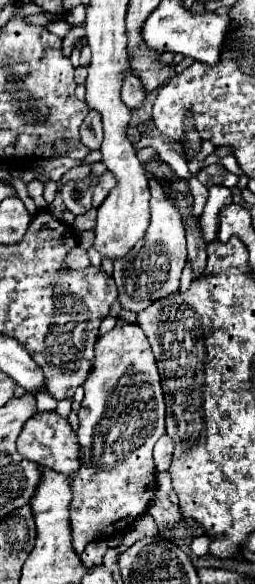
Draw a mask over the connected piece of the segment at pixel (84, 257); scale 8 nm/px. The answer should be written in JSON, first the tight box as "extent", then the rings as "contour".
{"extent":[64,245,90,271],"contour":[[[78,245],[78,247],[74,247],[74,249],[70,249],[70,251],[68,251],[64,265],[66,265],[68,269],[72,269],[72,271],[78,271],[78,269],[86,269],[86,267],[90,267],[90,259],[88,259],[88,253],[86,253],[86,251],[84,251],[84,249]]]}

